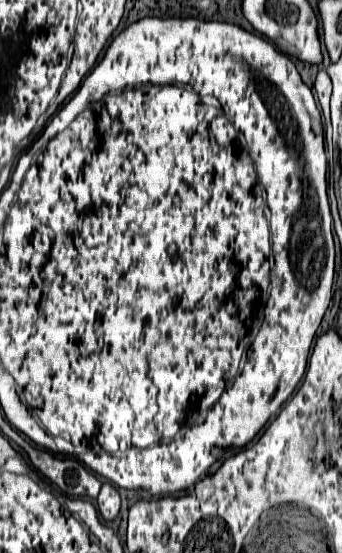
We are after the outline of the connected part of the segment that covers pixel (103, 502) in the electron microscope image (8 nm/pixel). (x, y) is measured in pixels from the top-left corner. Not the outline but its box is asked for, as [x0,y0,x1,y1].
[97,484,119,522]

